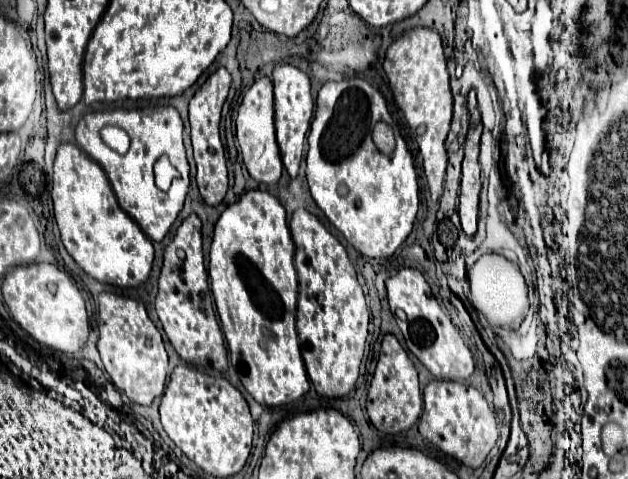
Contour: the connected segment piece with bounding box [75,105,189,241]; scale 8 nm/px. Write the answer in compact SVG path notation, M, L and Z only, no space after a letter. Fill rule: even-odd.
M157 105L147 109L105 109L105 111L91 111L81 117L75 129L77 145L95 159L107 173L111 187L117 195L117 201L123 211L127 211L137 225L143 229L145 235L149 235L153 241L161 241L171 225L175 223L179 211L183 209L185 195L189 189L189 165L185 157L185 145L183 145L183 121L179 117L179 111L171 105ZM107 125L117 125L131 137L131 147L125 155L119 155L101 139L101 129ZM161 155L167 155L171 165L181 173L179 179L173 181L169 191L161 191L155 185L155 173L153 167Z

